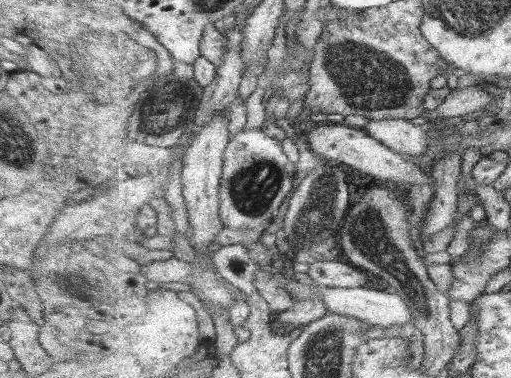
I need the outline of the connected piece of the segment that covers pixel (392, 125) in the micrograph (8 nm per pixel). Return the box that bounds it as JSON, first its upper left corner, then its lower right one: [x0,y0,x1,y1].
[366,119,430,158]

